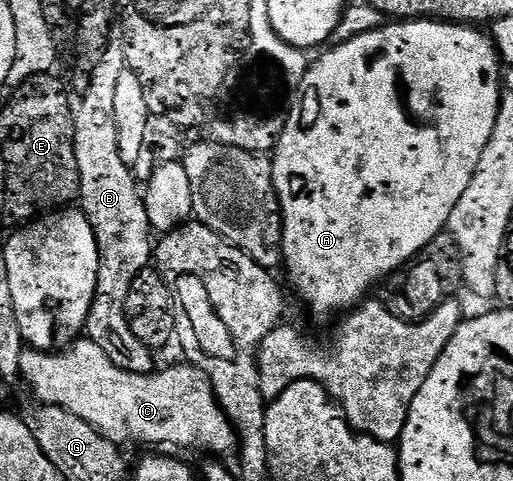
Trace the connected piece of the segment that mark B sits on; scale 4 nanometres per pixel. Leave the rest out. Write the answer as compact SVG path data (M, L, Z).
M120 39L108 44L102 63L94 67L88 91L81 100L84 102L75 110L74 151L78 155L80 172L78 205L88 217L100 248L98 283L90 307L86 337L98 343L119 368L149 374L154 369L153 350L134 339L134 331L130 331L130 323L126 319L126 295L130 295L130 283L134 283L142 270L149 268L154 257L154 230L146 215L141 190L136 190L133 170L122 159L118 143L114 94L118 88L118 75L122 75L126 67L124 46L125 42Z

